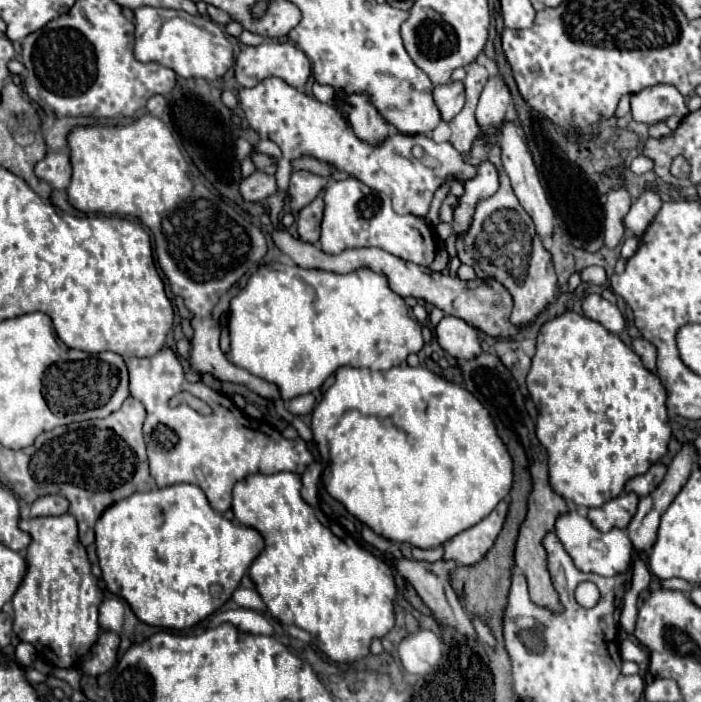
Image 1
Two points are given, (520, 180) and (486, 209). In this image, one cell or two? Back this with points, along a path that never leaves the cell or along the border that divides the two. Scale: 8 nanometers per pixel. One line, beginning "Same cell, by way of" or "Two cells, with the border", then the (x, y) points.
Two cells, with the border (496, 141), (501, 149), (503, 170), (509, 176), (511, 186), (521, 206), (533, 218), (538, 235), (544, 241)

